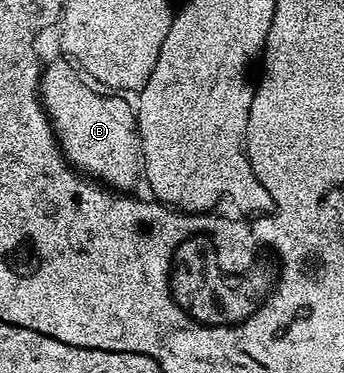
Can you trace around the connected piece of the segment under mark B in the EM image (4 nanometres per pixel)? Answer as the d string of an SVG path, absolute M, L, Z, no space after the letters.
M63 61L44 66L40 76L40 100L52 121L61 152L77 171L89 179L97 179L116 192L131 191L131 186L142 178L140 134L136 129L133 103L128 103L124 96L111 96L106 92L98 94L91 90L73 63Z

